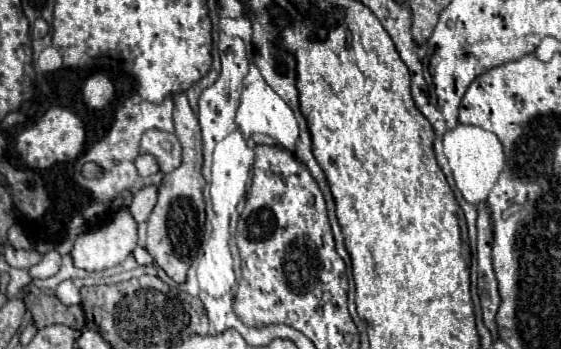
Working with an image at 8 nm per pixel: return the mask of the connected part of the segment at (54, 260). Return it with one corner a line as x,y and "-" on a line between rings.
51,250
43,256
39,264
29,268
29,274
31,278
49,278
59,270
59,266
61,266
61,254
57,250

